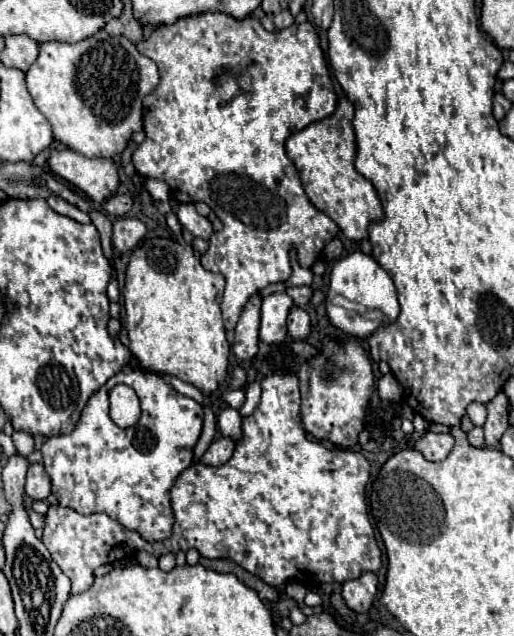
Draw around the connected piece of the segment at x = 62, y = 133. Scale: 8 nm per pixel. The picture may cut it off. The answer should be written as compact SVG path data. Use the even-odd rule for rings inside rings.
M105 30L75 42L43 42L39 46L39 58L27 70L27 88L33 96L35 106L39 112L51 122L55 140L63 142L75 152L83 156L97 156L97 158L113 158L121 154L131 140L131 136L143 130L143 98L157 86L159 72L153 60L139 54L135 44L129 42L125 36L111 36Z

